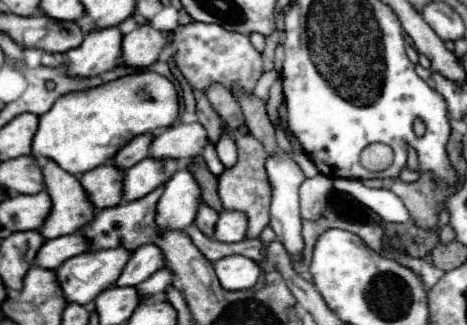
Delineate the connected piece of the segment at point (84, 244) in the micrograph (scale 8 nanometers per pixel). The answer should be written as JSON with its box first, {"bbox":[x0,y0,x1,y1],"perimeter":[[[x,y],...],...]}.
{"bbox":[34,233,90,269],"perimeter":[[[72,233],[72,235],[62,235],[56,239],[48,239],[42,249],[36,255],[34,265],[40,265],[44,269],[56,269],[60,267],[66,259],[84,253],[90,247],[90,241],[82,233]]]}

